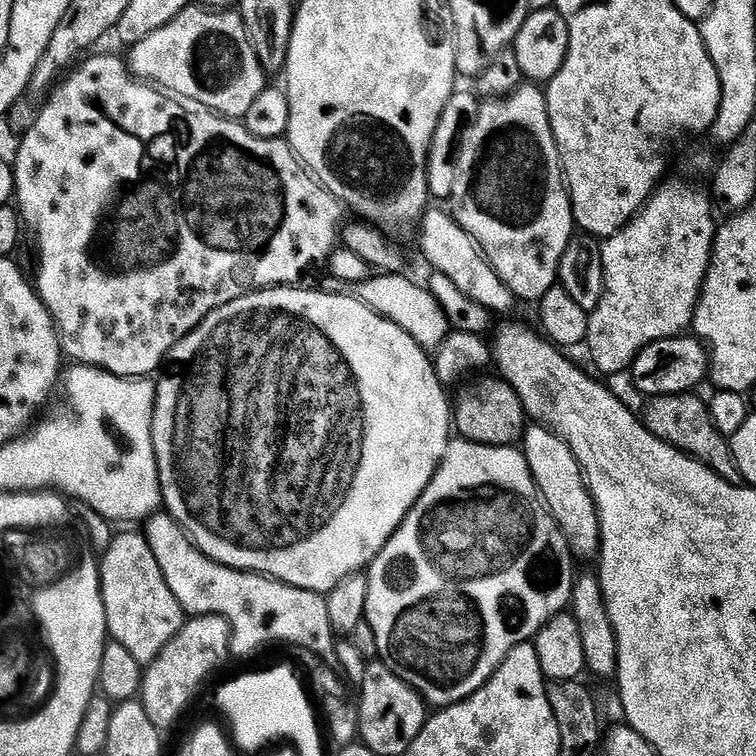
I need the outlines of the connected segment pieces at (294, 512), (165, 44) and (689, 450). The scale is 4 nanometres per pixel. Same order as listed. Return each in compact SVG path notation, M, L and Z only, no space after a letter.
M285 286L251 292L250 295L238 298L234 302L211 312L194 331L186 334L186 338L182 338L182 342L178 342L172 347L171 352L166 357L166 367L159 373L158 379L155 381L156 405L152 419L152 441L154 442L158 474L160 475L160 494L163 507L166 509L167 515L172 516L177 524L183 528L199 552L206 554L214 562L225 564L228 568L236 568L240 572L259 572L261 576L271 576L273 580L281 580L284 584L292 584L295 588L305 588L308 592L327 594L332 589L337 588L347 576L367 569L376 559L376 555L384 549L386 542L400 529L400 523L404 521L406 514L418 502L418 498L424 493L426 486L436 472L436 468L440 465L440 459L446 454L450 443L448 428L450 432L454 424L454 412L450 407L450 396L448 400L447 394L444 393L447 392L445 385L441 384L440 379L436 376L436 365L433 357L423 350L406 330L402 330L401 326L395 325L386 317L380 316L374 309L364 305L362 301L356 300L355 297L338 296L319 290L311 292L310 289L304 287Z
M186 7L182 14L178 14L178 18L162 26L162 30L154 30L150 38L142 38L142 42L131 45L129 52L132 53L127 53L126 63L133 76L159 86L173 97L183 98L201 109L229 118L244 117L246 110L250 110L250 105L254 103L254 98L258 98L266 86L266 73L250 42L244 20L236 10Z
M683 392L677 396L653 396L645 404L648 405L642 411L642 419L659 440L664 440L678 451L700 461L726 482L737 486L744 484L744 475L732 457L729 437L723 436L718 426L714 426L714 418L710 418L710 410L703 399L700 401L696 394Z

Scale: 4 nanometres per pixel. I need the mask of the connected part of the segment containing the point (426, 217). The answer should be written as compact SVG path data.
M435 206L429 207L422 217L423 224L424 233L420 236L420 248L424 251L432 272L446 274L462 294L474 303L480 303L493 314L508 312L518 304L517 297L513 296L511 290L502 282L502 278L498 278L498 274L492 269L475 240L470 234L466 234L466 230L462 230L451 211L443 212Z

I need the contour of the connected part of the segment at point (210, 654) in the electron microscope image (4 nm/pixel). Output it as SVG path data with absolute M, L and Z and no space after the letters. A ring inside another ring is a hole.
M192 616L185 622L182 630L170 638L162 654L158 654L158 658L144 668L144 681L138 699L144 705L150 722L161 730L174 727L180 715L187 710L188 703L195 698L200 683L224 659L229 659L231 647L232 627L224 616Z

